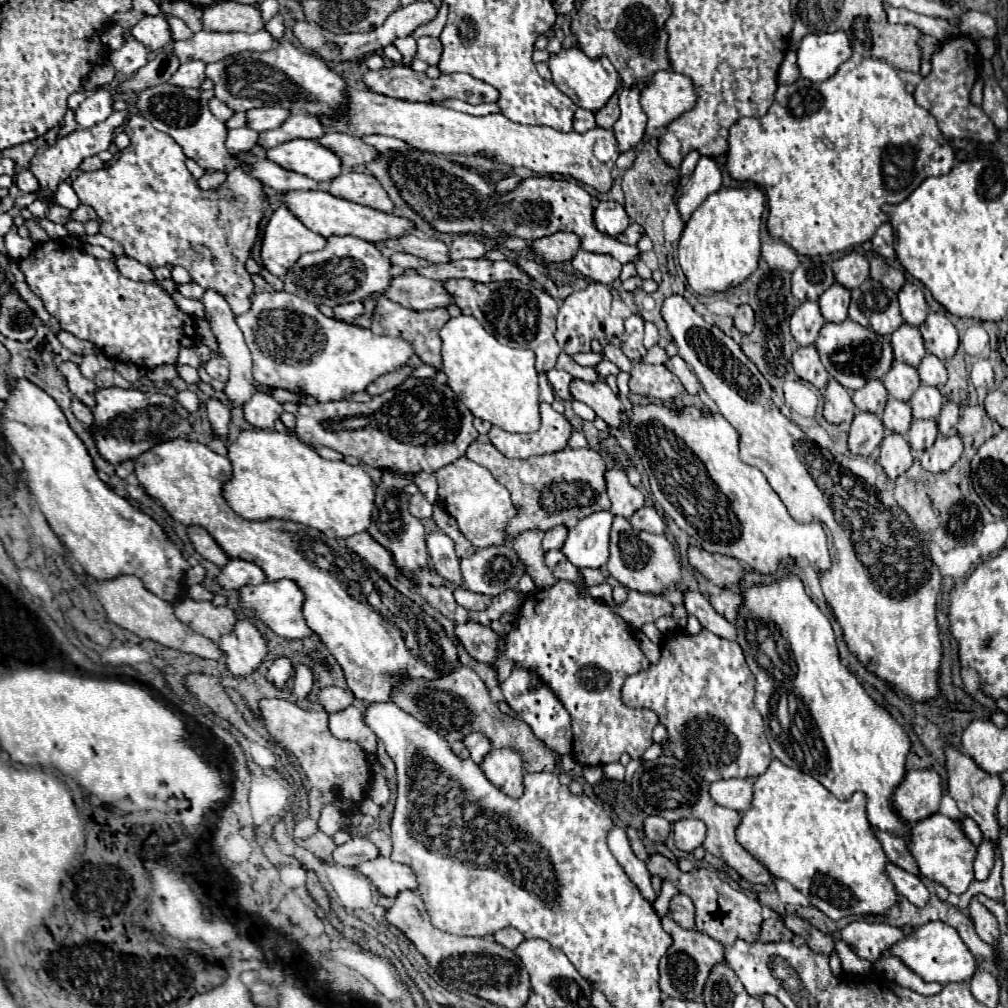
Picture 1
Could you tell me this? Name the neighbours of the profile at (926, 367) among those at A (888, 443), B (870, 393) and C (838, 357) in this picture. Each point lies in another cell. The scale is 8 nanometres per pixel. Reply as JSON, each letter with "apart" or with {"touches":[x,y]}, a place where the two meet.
{"A":"apart","B":"apart","C":"apart"}

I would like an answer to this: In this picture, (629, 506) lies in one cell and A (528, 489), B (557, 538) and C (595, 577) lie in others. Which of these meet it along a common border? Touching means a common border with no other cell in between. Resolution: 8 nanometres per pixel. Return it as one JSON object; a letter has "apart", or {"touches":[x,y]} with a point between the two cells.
{"A":{"touches":[607,489]},"B":"apart","C":"apart"}

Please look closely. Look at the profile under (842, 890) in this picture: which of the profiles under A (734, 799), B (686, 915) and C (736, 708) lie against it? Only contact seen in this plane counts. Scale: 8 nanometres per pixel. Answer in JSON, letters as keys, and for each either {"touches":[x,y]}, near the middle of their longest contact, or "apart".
{"A":{"touches":[752,797]},"B":"apart","C":{"touches":[765,769]}}

